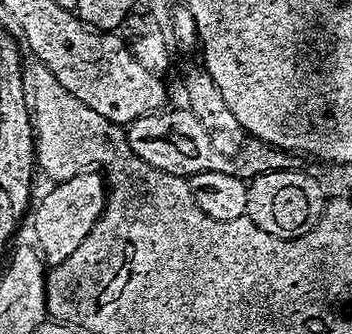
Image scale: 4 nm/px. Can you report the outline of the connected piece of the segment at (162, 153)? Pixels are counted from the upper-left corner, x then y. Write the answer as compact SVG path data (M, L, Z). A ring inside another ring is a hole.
M190 109L166 111L144 115L127 127L130 149L154 169L187 178L197 173L226 173L248 182L262 172L291 167L289 151L273 147L258 137L247 137L238 148L232 149L232 142L225 135L209 130Z

